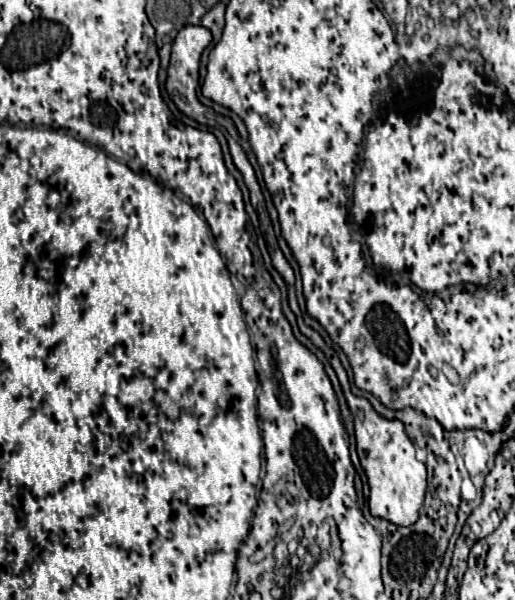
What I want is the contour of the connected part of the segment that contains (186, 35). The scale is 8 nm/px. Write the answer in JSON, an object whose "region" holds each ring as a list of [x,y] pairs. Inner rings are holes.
{"region":[[[183,28],[175,42],[173,42],[173,50],[171,50],[171,64],[169,64],[169,70],[167,70],[167,92],[171,96],[171,100],[175,102],[175,106],[187,114],[189,118],[197,120],[197,122],[203,122],[203,116],[205,116],[205,106],[197,100],[197,86],[199,86],[199,60],[201,60],[201,52],[209,46],[212,41],[212,34],[207,28]]]}

